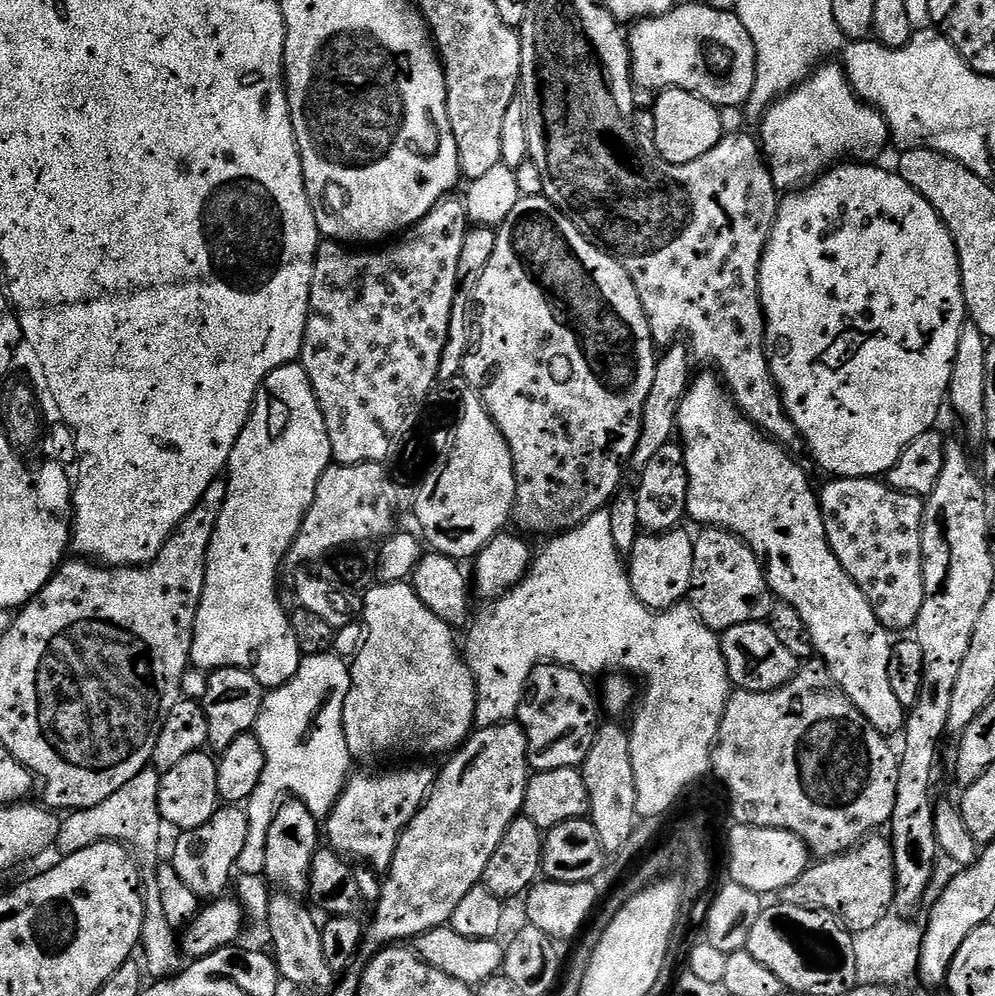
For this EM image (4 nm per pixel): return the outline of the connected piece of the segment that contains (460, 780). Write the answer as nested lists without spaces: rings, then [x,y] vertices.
[[[509,722],[473,731],[444,762],[444,769],[439,769],[424,805],[400,835],[392,864],[380,885],[380,898],[375,901],[372,921],[366,924],[366,935],[362,941],[365,953],[375,954],[435,928],[445,927],[451,921],[458,902],[462,902],[462,898],[466,898],[466,894],[483,881],[486,862],[490,862],[494,850],[498,850],[502,834],[506,834],[510,822],[514,822],[524,811],[530,769],[526,734],[519,723]]]

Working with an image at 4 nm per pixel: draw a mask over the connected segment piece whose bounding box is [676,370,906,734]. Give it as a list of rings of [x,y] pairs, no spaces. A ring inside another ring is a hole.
[[[704,370],[701,376],[693,375],[691,377],[688,392],[682,398],[680,409],[676,415],[676,426],[678,429],[678,440],[684,450],[686,474],[688,475],[687,519],[689,521],[692,519],[694,523],[700,524],[696,526],[722,528],[724,531],[732,532],[735,536],[747,542],[750,550],[764,568],[764,577],[768,583],[768,589],[772,591],[773,597],[777,601],[794,606],[794,610],[798,610],[798,615],[802,617],[802,622],[806,622],[806,630],[812,639],[815,655],[828,667],[829,674],[834,678],[837,686],[846,694],[846,698],[850,698],[850,702],[863,714],[866,722],[870,722],[870,726],[874,726],[879,732],[885,734],[899,733],[904,727],[906,709],[902,706],[902,702],[898,702],[898,697],[890,686],[890,654],[894,643],[893,637],[888,629],[882,626],[882,622],[878,622],[878,618],[874,618],[874,610],[870,610],[870,602],[866,602],[866,594],[862,594],[862,590],[858,590],[858,586],[854,586],[854,578],[850,578],[850,574],[846,574],[846,570],[842,570],[842,562],[838,562],[838,558],[830,550],[830,542],[826,538],[826,530],[822,522],[822,514],[820,513],[818,492],[815,487],[812,489],[812,484],[808,481],[808,476],[804,473],[803,466],[788,453],[791,451],[785,445],[773,440],[761,428],[757,428],[756,425],[745,418],[743,412],[736,407],[736,402],[732,399],[732,394],[728,391],[724,381],[712,370]]]

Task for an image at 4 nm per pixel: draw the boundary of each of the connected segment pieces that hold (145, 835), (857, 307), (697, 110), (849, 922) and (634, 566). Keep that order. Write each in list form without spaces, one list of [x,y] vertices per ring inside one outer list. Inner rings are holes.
[[[149,766],[134,778],[130,778],[121,790],[97,806],[71,811],[61,819],[58,838],[54,845],[55,851],[58,850],[61,857],[78,853],[98,841],[121,843],[133,852],[143,894],[142,934],[138,946],[141,954],[142,952],[144,954],[142,964],[147,975],[154,976],[152,978],[156,980],[170,978],[184,968],[184,955],[180,949],[177,933],[163,913],[162,898],[159,895],[157,870],[162,862],[160,840],[164,830],[164,823],[158,810],[160,778],[161,773]]]
[[[840,162],[827,169],[823,174],[816,177],[807,186],[799,190],[792,190],[787,193],[788,196],[779,201],[776,209],[776,221],[772,227],[770,238],[764,247],[762,262],[760,263],[760,301],[764,307],[764,350],[768,353],[768,369],[772,372],[774,382],[780,388],[780,396],[784,400],[784,408],[788,411],[788,417],[794,422],[796,431],[801,441],[808,443],[808,448],[812,451],[812,456],[816,459],[816,464],[827,475],[832,478],[843,478],[846,480],[867,480],[869,478],[880,478],[888,473],[898,462],[902,450],[918,438],[918,434],[926,434],[937,427],[936,419],[940,416],[940,407],[945,407],[948,398],[948,387],[950,386],[950,370],[954,370],[954,354],[958,354],[958,338],[962,334],[962,326],[966,322],[966,313],[964,310],[964,295],[962,294],[962,278],[960,277],[960,263],[954,242],[946,230],[946,226],[940,220],[939,214],[922,198],[910,182],[901,178],[899,171],[892,170],[887,172],[884,168],[875,168],[872,162]]]
[[[668,86],[656,100],[656,105],[651,109],[654,114],[654,130],[656,135],[656,148],[660,157],[671,164],[685,164],[694,162],[694,158],[702,158],[714,146],[718,146],[720,137],[725,135],[724,120],[721,109],[693,92],[678,90],[675,86]]]
[[[869,834],[853,848],[809,863],[805,872],[794,878],[794,882],[780,889],[779,903],[798,906],[802,910],[828,912],[853,934],[878,926],[882,918],[890,915],[896,899],[894,854],[889,837],[880,835],[884,834]]]
[[[677,526],[670,532],[641,534],[634,542],[632,555],[627,557],[626,567],[634,594],[647,608],[663,610],[673,608],[687,597],[690,590],[690,574],[694,570],[694,539],[690,531],[683,532]]]

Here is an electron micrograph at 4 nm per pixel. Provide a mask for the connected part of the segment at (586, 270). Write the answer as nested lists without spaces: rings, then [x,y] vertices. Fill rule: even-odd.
[[[521,196],[505,221],[496,228],[496,245],[490,262],[486,262],[486,270],[476,283],[474,304],[480,307],[480,321],[475,321],[474,343],[469,347],[464,359],[463,379],[467,387],[475,388],[483,400],[486,410],[494,418],[498,430],[502,430],[502,438],[510,446],[510,454],[514,462],[514,482],[516,483],[516,501],[512,507],[512,520],[524,532],[548,532],[559,534],[570,528],[577,528],[590,514],[601,511],[616,495],[621,487],[620,475],[623,464],[631,461],[632,451],[640,437],[642,426],[642,406],[646,406],[646,398],[650,394],[650,382],[654,382],[654,370],[658,359],[657,345],[652,342],[650,326],[646,314],[642,310],[642,302],[638,298],[638,290],[634,290],[634,282],[630,282],[630,274],[614,258],[610,258],[603,248],[590,243],[581,234],[578,226],[557,210],[551,202],[542,196]]]

